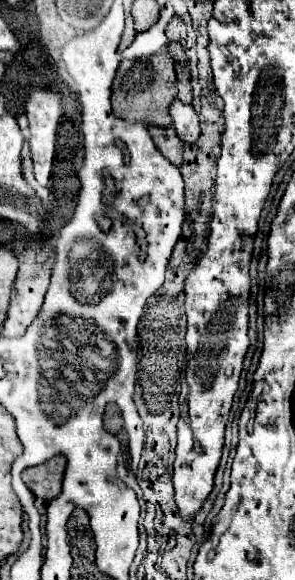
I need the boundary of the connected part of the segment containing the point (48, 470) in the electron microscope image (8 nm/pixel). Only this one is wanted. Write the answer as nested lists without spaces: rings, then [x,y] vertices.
[[[53,457],[37,467],[29,467],[23,471],[25,485],[33,491],[35,497],[45,503],[53,501],[61,493],[61,481],[65,471],[65,457]]]

